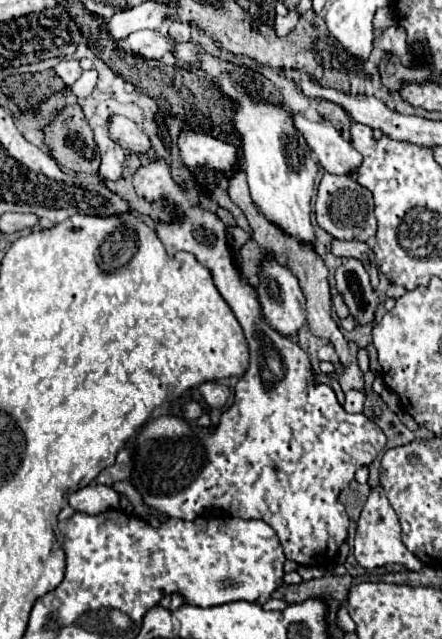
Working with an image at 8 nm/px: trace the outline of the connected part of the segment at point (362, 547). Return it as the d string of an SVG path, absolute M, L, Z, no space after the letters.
M379 484L377 488L371 490L361 518L357 522L357 534L355 534L355 558L363 568L381 568L385 564L401 564L409 570L421 570L423 564L405 548L405 544L401 542L401 526L397 520L395 510L389 506L387 496L383 486Z

